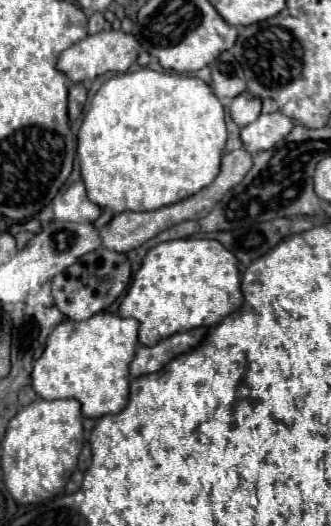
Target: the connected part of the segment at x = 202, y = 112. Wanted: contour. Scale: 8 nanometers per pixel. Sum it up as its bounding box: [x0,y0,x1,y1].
[77,68,225,214]

